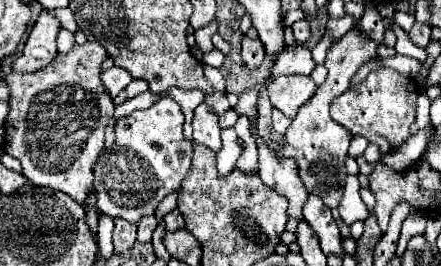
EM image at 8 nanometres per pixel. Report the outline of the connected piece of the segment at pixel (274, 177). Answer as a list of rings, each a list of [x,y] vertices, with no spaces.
[[[259,138],[259,178],[277,194],[283,194],[289,202],[287,214],[295,220],[303,220],[303,202],[307,202],[307,190],[297,176],[297,164],[293,160],[279,160]]]

